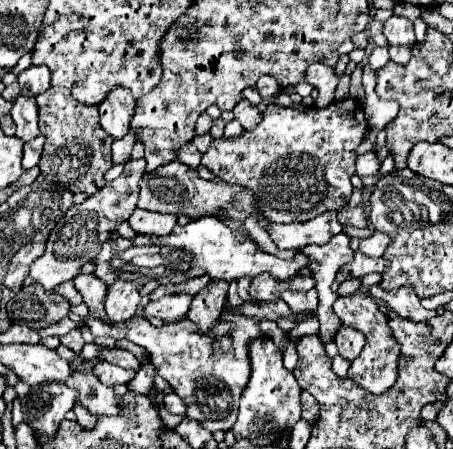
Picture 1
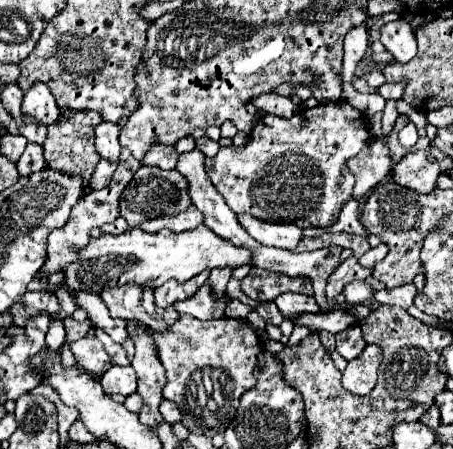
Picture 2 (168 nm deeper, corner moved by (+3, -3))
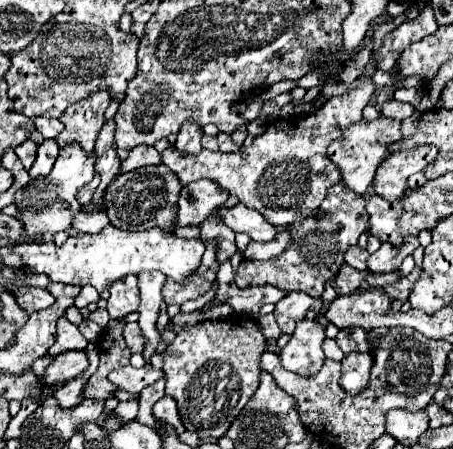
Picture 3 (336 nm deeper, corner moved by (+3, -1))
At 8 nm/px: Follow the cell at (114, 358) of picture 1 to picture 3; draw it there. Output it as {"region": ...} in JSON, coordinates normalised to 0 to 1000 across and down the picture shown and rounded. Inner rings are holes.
{"region":[[[146,782],[132,786],[97,826],[93,844],[102,862],[132,862],[155,844],[185,831],[194,817],[194,795],[185,782]]]}

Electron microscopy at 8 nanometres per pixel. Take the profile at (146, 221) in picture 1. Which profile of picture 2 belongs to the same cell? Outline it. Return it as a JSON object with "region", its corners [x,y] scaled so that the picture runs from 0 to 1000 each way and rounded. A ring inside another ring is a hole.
{"region":[[[419,457],[406,474],[375,479],[375,483],[344,483],[344,488],[331,488],[331,492],[313,492],[305,506],[322,510],[327,519],[344,519],[353,510],[375,510],[375,514],[393,519],[393,514],[433,510],[433,501],[446,501],[446,492],[450,492],[446,474],[428,457]]]}

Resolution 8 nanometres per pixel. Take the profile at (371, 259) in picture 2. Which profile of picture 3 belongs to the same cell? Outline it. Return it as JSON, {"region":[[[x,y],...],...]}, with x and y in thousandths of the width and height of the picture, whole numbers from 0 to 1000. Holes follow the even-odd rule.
{"region":[[[901,528],[887,550],[865,550],[865,541],[843,541],[843,550],[817,568],[812,595],[821,608],[865,604],[887,590],[892,572],[901,572],[923,550],[923,528]]]}

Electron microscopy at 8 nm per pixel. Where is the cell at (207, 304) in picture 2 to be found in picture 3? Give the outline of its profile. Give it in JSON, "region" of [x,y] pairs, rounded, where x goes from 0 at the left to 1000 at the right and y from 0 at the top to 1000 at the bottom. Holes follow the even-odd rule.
{"region":[[[508,577],[494,581],[494,586],[486,586],[486,604],[481,604],[481,657],[477,657],[477,666],[486,675],[512,679],[512,688],[521,697],[543,697],[547,706],[565,710],[565,702],[570,702],[570,693],[574,693],[578,679],[587,679],[587,675],[614,675],[627,657],[631,657],[631,648],[618,648],[614,639],[600,639],[600,635],[574,635],[574,639],[530,644],[530,639],[521,639],[521,630],[512,621]]]}

